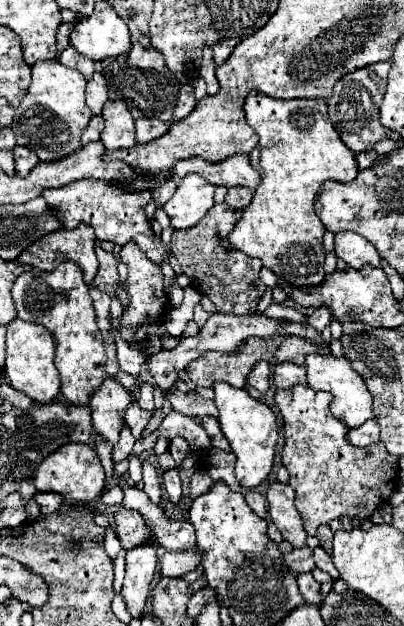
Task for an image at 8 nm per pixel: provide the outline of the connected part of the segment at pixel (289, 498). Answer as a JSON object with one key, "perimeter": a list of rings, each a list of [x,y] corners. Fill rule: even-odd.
{"perimeter":[[[279,480],[267,482],[265,500],[267,500],[267,508],[269,508],[267,510],[269,518],[277,524],[283,538],[293,544],[293,548],[301,548],[301,546],[305,546],[307,534],[305,534],[301,516],[295,510],[293,498],[295,498],[295,492],[289,484],[281,484]]]}

